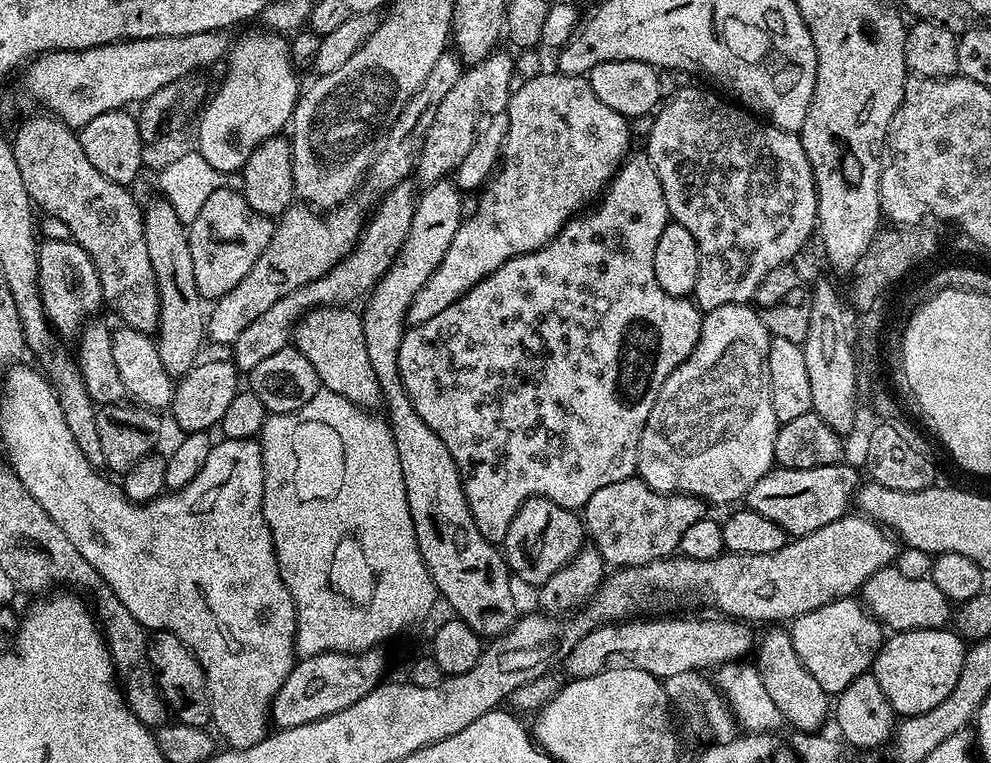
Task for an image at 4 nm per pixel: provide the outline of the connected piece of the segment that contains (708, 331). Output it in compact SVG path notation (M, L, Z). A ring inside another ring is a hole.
M751 303L727 304L703 313L700 322L700 337L694 350L668 375L654 406L650 410L650 418L646 418L646 426L642 430L642 438L638 446L636 470L641 480L659 492L685 492L691 496L699 496L701 500L712 504L732 504L743 501L747 497L750 486L758 482L774 467L774 438L776 437L777 422L774 418L774 402L770 394L770 370L768 369L768 351L770 350L770 333L762 322L759 311Z

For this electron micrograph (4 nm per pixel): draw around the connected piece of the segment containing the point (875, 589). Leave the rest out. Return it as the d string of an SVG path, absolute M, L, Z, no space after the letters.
M895 566L878 569L861 585L858 596L864 607L893 633L909 632L915 628L943 628L954 616L953 605L930 578L906 578L898 574Z

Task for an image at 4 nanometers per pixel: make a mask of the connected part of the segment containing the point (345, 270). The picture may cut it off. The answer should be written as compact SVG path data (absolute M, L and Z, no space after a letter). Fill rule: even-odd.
M408 182L398 184L379 197L380 205L373 216L371 213L367 217L356 247L327 274L274 302L274 306L266 310L266 314L258 314L258 318L254 318L254 322L250 322L250 326L246 326L242 334L238 334L238 338L230 346L230 356L241 373L251 374L258 362L289 347L297 322L307 315L311 308L352 306L355 305L355 300L360 302L367 297L372 287L382 278L382 274L386 274L410 234L410 222L414 218L418 199L417 189L412 189L410 185Z

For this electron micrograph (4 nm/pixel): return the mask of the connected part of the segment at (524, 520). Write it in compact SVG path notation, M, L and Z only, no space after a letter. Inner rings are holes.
M531 496L522 502L518 514L514 514L514 522L510 522L510 530L506 530L502 551L509 573L517 581L525 580L539 586L558 574L558 570L570 563L585 544L583 519L573 509L558 506L558 502L545 496Z

